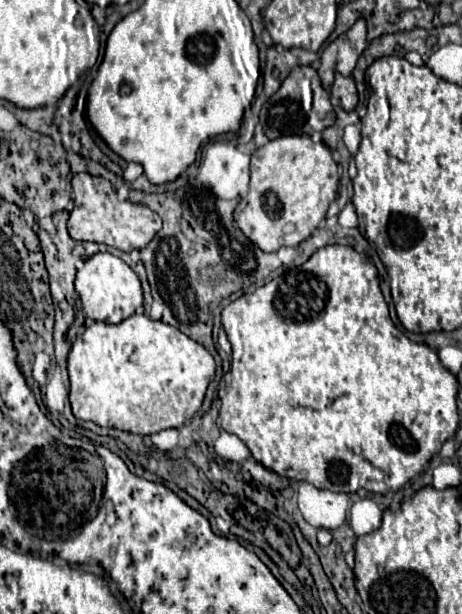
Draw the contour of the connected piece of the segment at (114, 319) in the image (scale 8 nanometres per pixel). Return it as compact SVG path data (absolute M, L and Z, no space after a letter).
M98 252L84 262L76 274L76 292L80 294L84 314L100 322L110 320L110 324L120 324L142 306L142 286L136 272L108 252Z

